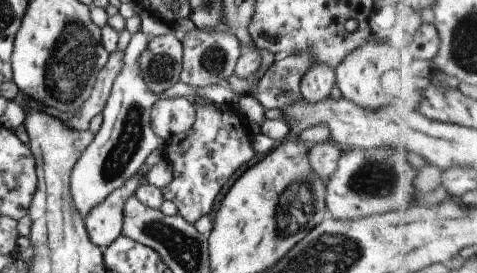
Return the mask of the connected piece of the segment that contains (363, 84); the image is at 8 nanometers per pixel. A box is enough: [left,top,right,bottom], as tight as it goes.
[334,40,394,110]

